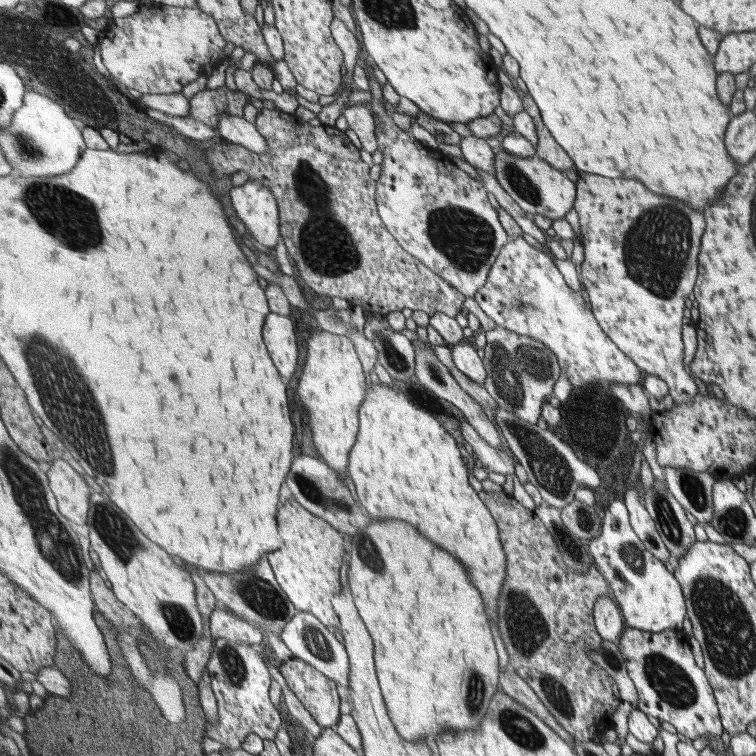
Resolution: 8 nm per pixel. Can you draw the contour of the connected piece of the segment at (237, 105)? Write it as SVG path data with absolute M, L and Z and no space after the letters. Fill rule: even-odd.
M223 85L218 89L203 89L191 97L190 101L189 117L217 127L222 114L245 116L245 106L250 103L250 96Z

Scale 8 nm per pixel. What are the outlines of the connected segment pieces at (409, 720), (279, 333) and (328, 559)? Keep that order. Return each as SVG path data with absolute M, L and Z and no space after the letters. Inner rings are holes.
M396 518L373 519L366 530L362 530L359 534L353 536L351 539L349 560L348 586L354 596L360 616L363 618L363 622L365 622L373 637L375 643L374 657L378 677L382 685L382 693L384 694L390 717L398 728L399 734L405 740L410 740L411 742L429 740L431 736L436 741L436 738L442 732L446 732L446 730L474 730L480 728L488 712L490 712L491 701L498 694L498 690L501 689L500 675L502 673L501 668L499 668L499 654L497 654L497 648L495 648L495 636L493 636L489 618L485 614L483 596L474 585L474 582L470 580L470 572L465 570L463 564L455 556L451 556L450 552L447 552L438 544L435 546L435 543L427 540L427 537L421 534L417 528L413 528L411 524L407 524L407 522L397 520Z
M271 313L266 320L265 344L271 358L285 381L293 380L299 370L299 354L297 350L297 330L293 320L287 316Z
M293 496L286 498L277 510L277 526L281 546L264 556L269 560L273 574L284 588L294 606L300 612L309 612L329 628L342 626L334 604L335 594L340 594L341 566L343 566L344 542L343 533L333 528L326 520L308 511Z

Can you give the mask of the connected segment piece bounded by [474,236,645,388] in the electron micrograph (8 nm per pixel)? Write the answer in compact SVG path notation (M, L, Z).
M521 236L511 237L491 269L487 284L474 296L480 308L499 326L541 341L559 356L560 369L573 387L593 384L641 384L645 373L609 336L603 332L585 289L576 291L568 285L564 274L545 251L531 246Z

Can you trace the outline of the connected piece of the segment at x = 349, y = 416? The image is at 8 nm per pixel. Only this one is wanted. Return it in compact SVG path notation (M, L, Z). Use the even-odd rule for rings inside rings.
M318 329L307 342L307 356L298 386L305 410L311 414L313 438L321 460L342 477L350 463L350 454L360 431L359 409L367 397L367 374L349 335L338 335Z

